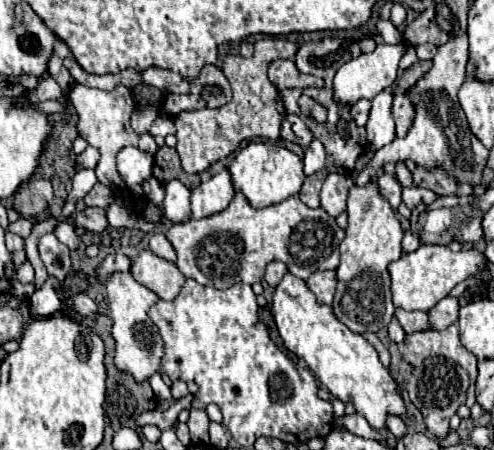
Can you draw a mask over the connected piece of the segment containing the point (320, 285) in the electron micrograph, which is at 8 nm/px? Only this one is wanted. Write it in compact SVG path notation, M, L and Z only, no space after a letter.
M317 270L307 278L307 286L309 290L317 296L319 304L331 304L333 296L335 296L335 284L337 284L337 276L333 270Z

